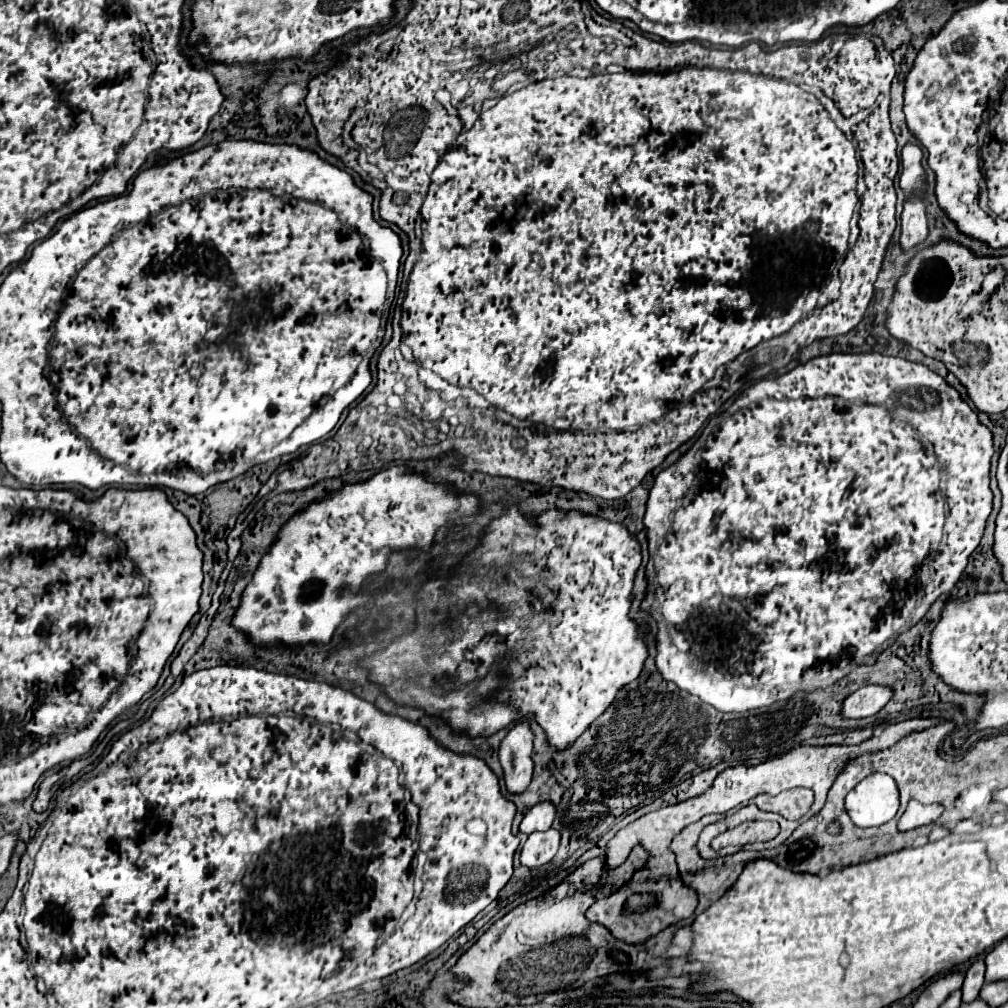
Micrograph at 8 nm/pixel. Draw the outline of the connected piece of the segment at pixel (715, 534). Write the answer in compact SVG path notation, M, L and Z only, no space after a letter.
M832 353L832 355L822 355L822 357L816 357L816 359L810 359L806 365L798 365L796 369L784 373L782 377L762 379L756 385L748 387L746 391L740 393L740 397L736 399L732 409L728 409L726 413L718 413L718 415L710 417L710 421L702 429L702 433L698 437L698 441L694 443L694 447L680 461L676 461L668 469L660 471L658 477L656 477L654 489L650 491L648 509L646 509L643 523L647 529L649 552L656 552L654 569L656 569L656 579L658 579L658 591L656 593L647 592L642 601L641 609L648 612L658 625L658 645L656 645L656 649L658 649L658 653L656 653L656 667L658 667L658 671L662 673L662 677L666 681L676 683L680 689L684 689L684 691L688 691L692 695L698 695L702 701L710 703L718 711L730 713L730 711L750 711L750 709L772 705L776 701L792 697L796 691L824 689L824 687L834 685L836 681L840 681L844 675L852 673L856 667L872 665L876 661L876 657L882 653L882 649L886 649L890 643L894 643L896 635L902 629L914 625L918 621L918 615L922 619L922 615L926 611L926 609L922 609L924 603L928 603L928 607L930 607L940 595L950 593L950 589L956 585L956 581L960 579L962 571L966 569L968 557L980 545L986 519L988 519L988 515L992 511L992 491L990 491L990 479L988 479L992 455L994 455L992 433L978 421L976 413L968 407L968 403L960 399L958 391L954 387L950 387L940 375L936 375L934 371L924 367L922 363L912 363L912 361L906 361L902 357L890 357L890 355L880 355L880 353L864 353L864 355Z

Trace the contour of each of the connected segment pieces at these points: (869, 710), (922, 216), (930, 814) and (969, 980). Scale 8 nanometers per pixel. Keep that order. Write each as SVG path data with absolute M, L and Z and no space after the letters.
M866 685L848 695L842 703L842 717L866 719L876 715L892 697L892 689L882 685Z
M906 201L904 213L902 213L902 235L900 235L900 247L902 251L910 251L924 243L928 237L928 225L926 225L926 213L922 201Z
M912 799L908 803L906 813L898 821L898 829L910 831L910 829L916 829L916 827L922 827L922 825L936 821L940 815L942 815L942 805L922 805L922 803Z
M976 959L966 971L964 985L962 985L962 1003L972 1003L974 999L978 999L978 993L984 983L984 969L986 969L984 961Z

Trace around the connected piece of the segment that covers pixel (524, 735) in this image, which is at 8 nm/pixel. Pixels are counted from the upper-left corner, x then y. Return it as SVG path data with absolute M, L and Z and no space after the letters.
M528 723L516 725L500 745L500 763L508 793L524 793L532 779L532 731Z

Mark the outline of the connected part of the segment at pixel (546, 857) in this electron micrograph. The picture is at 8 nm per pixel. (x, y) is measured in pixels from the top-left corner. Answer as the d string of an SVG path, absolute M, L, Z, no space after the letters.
M548 829L544 833L532 833L522 847L520 863L524 867L542 867L552 861L560 845L560 833L556 829Z

